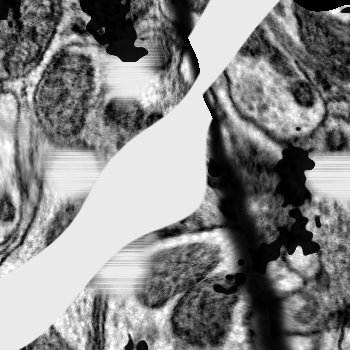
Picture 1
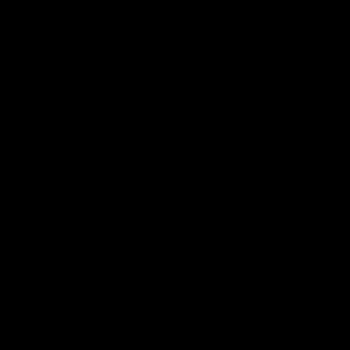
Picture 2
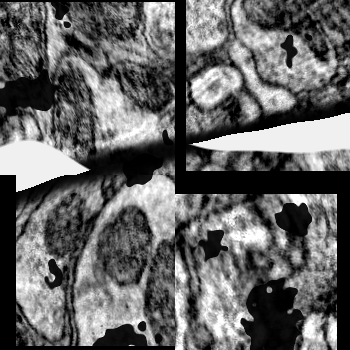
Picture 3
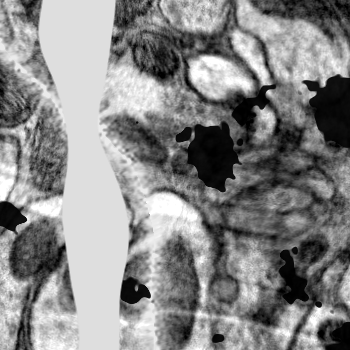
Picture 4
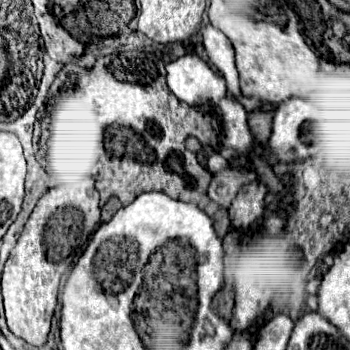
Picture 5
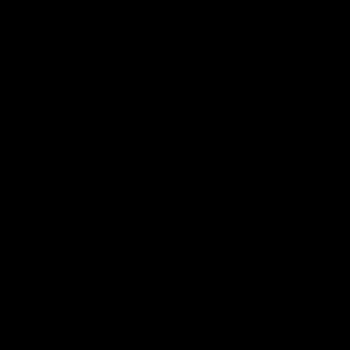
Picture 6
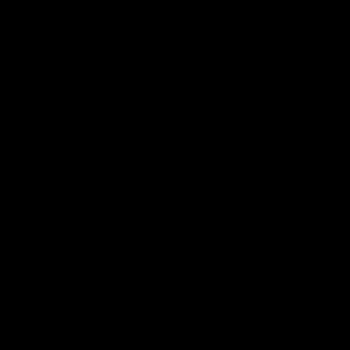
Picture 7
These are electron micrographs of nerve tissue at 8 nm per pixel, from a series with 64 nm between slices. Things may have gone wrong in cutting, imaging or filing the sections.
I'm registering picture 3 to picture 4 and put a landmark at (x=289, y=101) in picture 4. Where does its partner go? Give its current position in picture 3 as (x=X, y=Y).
(x=272, y=93)

